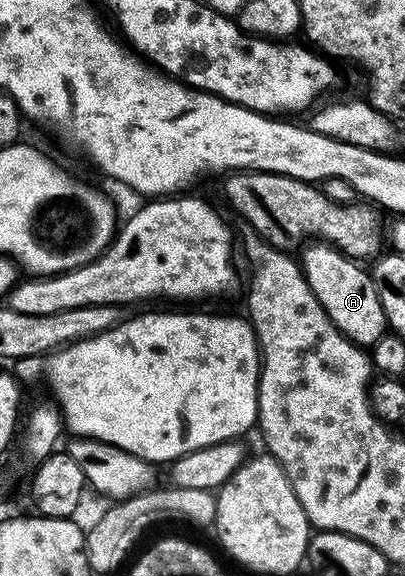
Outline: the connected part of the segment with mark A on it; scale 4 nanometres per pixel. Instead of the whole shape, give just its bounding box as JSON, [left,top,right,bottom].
[299,242,387,346]

